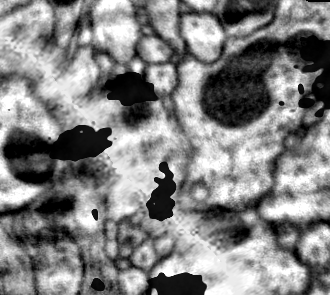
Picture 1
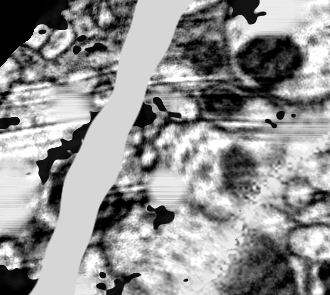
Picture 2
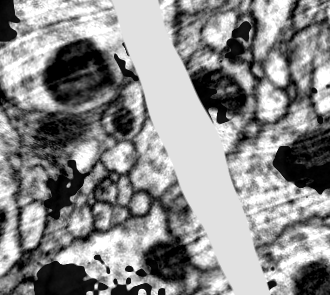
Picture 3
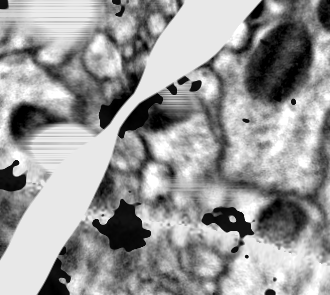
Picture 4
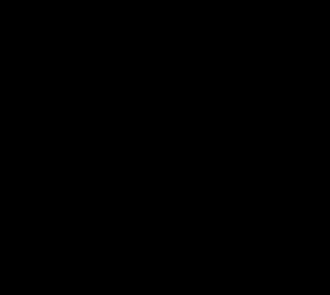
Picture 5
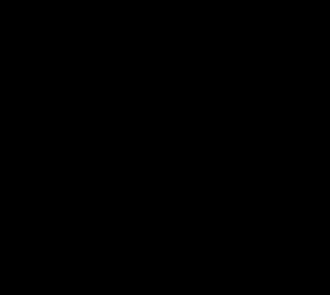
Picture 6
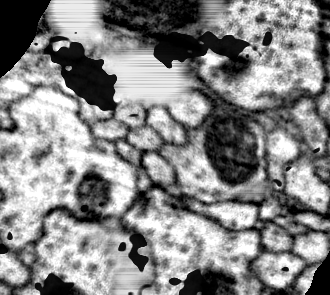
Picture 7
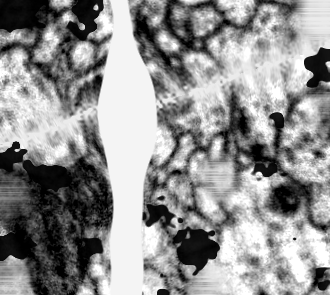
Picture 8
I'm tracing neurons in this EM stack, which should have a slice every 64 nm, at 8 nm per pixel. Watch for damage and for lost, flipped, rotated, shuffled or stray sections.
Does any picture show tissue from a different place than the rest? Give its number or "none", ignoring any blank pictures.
none

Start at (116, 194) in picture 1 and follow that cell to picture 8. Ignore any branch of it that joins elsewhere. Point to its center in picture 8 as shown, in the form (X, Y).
(186, 145)

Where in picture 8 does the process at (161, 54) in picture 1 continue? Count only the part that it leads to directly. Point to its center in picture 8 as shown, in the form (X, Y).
(169, 44)

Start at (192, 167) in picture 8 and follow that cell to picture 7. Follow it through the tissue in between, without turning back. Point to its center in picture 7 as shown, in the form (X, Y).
(139, 139)

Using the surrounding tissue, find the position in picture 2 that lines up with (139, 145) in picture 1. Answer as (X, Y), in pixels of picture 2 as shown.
(208, 163)

